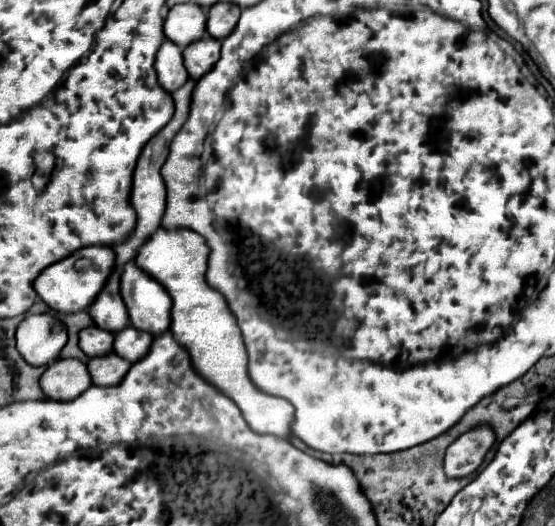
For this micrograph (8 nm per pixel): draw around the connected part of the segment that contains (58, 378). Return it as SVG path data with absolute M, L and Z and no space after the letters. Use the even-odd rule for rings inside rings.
M57 359L47 367L39 381L43 393L51 401L71 401L91 387L91 377L79 359Z

